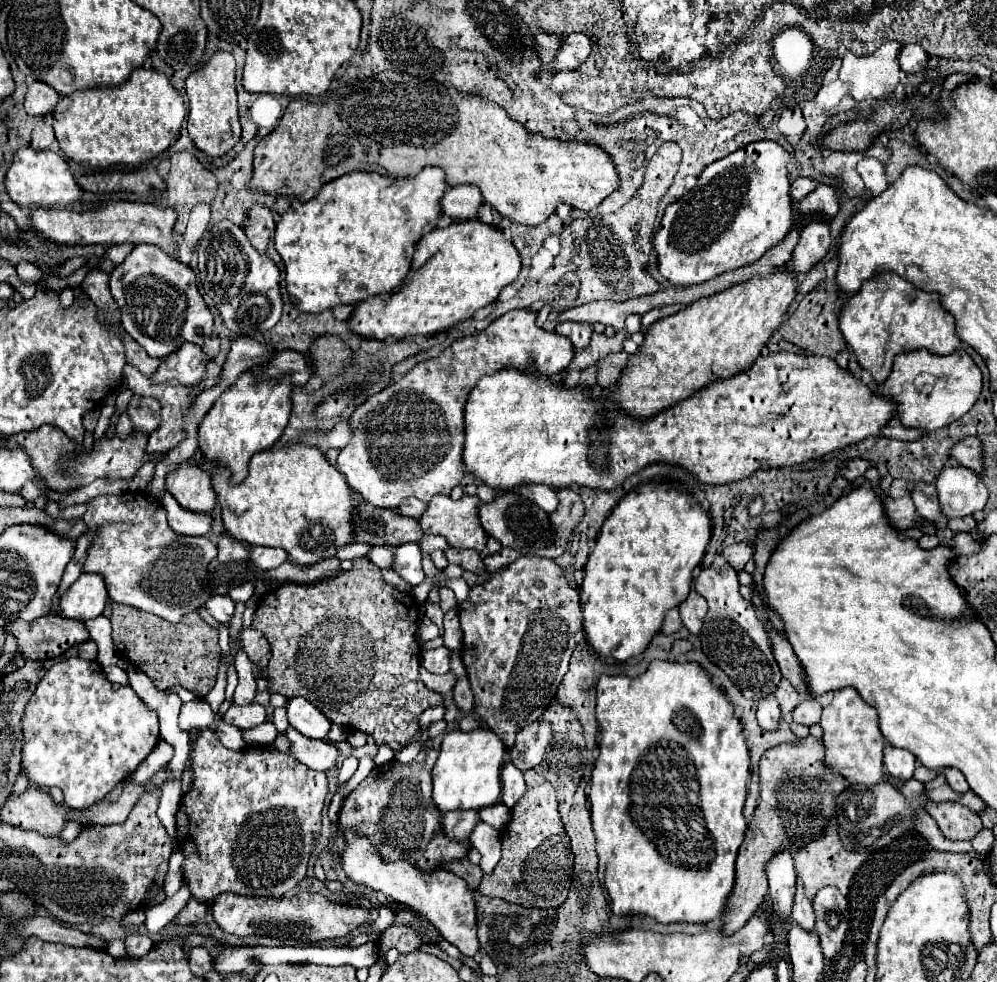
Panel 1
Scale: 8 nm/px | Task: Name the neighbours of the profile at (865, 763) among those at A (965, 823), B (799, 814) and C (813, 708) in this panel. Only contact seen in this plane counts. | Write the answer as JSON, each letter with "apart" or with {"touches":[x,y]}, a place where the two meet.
{"A":"apart","B":{"touches":[828,767]},"C":{"touches":[821,715]}}

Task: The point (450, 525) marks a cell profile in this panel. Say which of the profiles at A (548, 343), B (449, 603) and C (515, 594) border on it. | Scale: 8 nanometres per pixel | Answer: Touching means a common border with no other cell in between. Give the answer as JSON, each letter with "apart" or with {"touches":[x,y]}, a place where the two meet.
{"A":{"touches":[438,494]},"B":"apart","C":"apart"}

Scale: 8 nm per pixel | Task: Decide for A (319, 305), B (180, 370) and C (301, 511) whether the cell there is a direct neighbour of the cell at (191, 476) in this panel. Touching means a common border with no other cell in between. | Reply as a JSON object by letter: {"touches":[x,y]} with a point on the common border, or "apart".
{"A":"apart","B":"apart","C":{"touches":[210,478]}}

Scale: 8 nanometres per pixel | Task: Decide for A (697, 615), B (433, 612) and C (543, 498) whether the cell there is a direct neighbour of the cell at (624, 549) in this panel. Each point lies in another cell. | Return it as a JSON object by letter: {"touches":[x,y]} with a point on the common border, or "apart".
{"A":{"touches":[685,598]},"B":"apart","C":"apart"}

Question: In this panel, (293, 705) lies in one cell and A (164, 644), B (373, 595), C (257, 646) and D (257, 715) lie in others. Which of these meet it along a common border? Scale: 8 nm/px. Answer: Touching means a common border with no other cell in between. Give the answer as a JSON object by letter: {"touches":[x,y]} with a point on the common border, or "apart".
{"A":"apart","B":{"touches":[314,706]},"C":"apart","D":"apart"}

